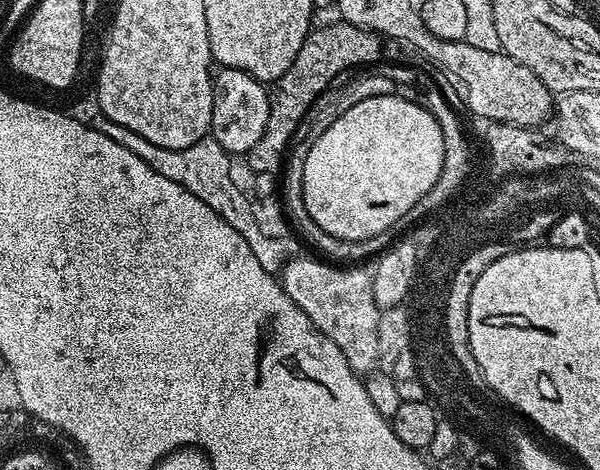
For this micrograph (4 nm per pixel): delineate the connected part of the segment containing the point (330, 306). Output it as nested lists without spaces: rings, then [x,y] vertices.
[[[291,256],[287,260],[280,274],[282,290],[297,303],[304,315],[308,315],[308,319],[312,319],[314,326],[325,337],[332,339],[332,343],[344,351],[344,359],[348,359],[355,373],[361,375],[365,372],[365,364],[373,360],[375,349],[375,312],[369,286],[364,286],[364,278],[358,267],[339,267],[314,257]]]

